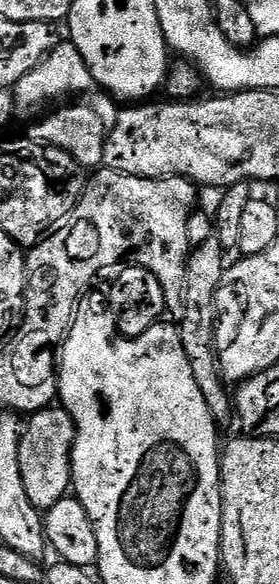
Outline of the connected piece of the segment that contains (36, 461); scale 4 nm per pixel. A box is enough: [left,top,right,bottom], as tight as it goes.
[20,405,76,509]

